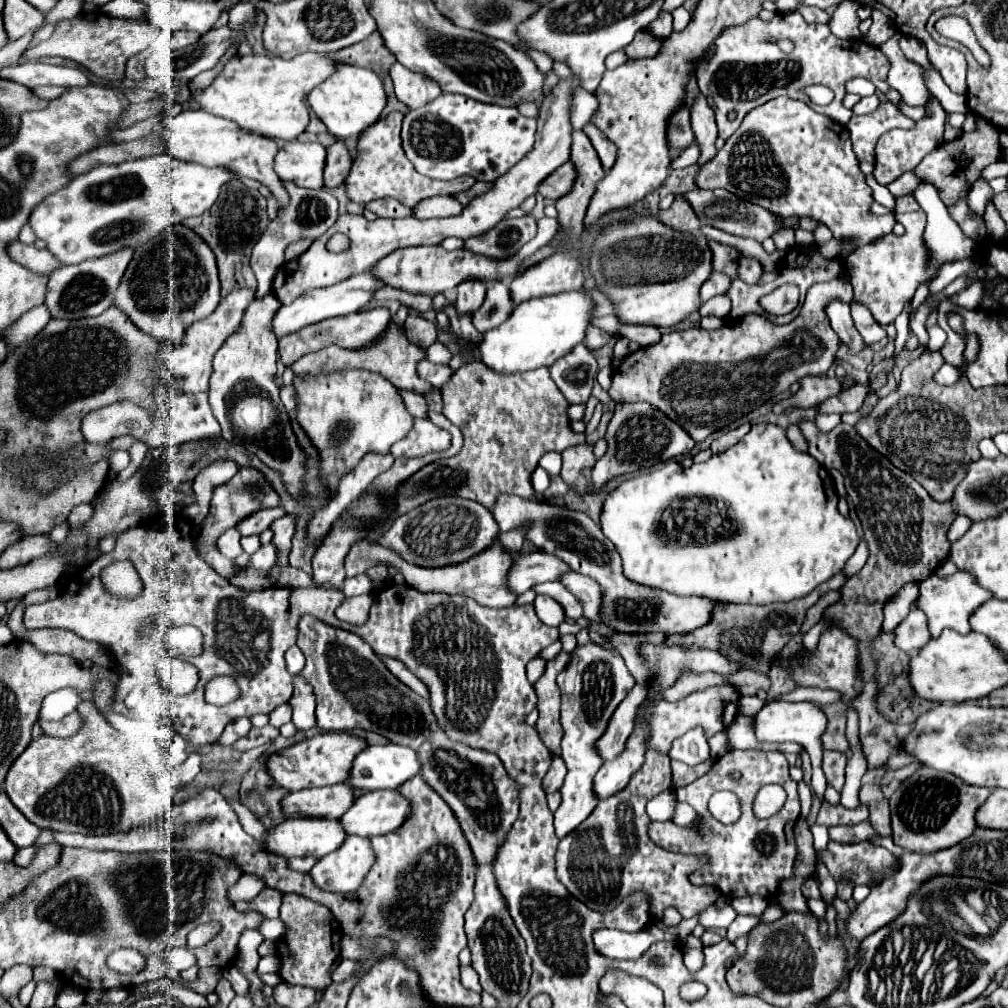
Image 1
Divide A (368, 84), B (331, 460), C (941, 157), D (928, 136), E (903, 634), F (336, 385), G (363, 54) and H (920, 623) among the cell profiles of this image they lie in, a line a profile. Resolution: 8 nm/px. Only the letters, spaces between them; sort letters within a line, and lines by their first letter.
A
B F
C
D
E H
G

